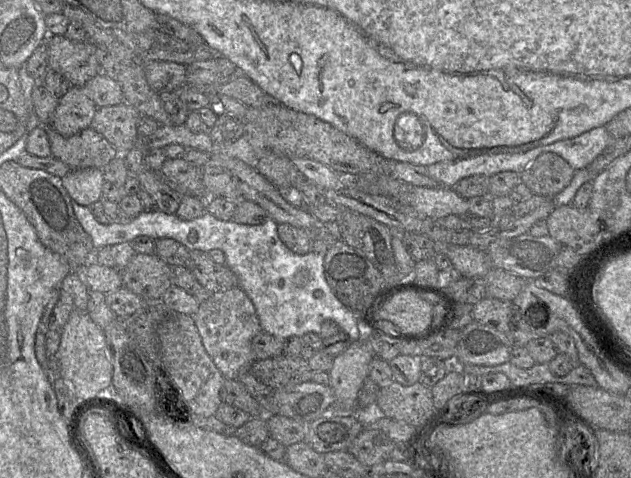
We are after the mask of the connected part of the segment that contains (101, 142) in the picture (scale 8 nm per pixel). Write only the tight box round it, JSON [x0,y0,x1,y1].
[42,124,119,170]

